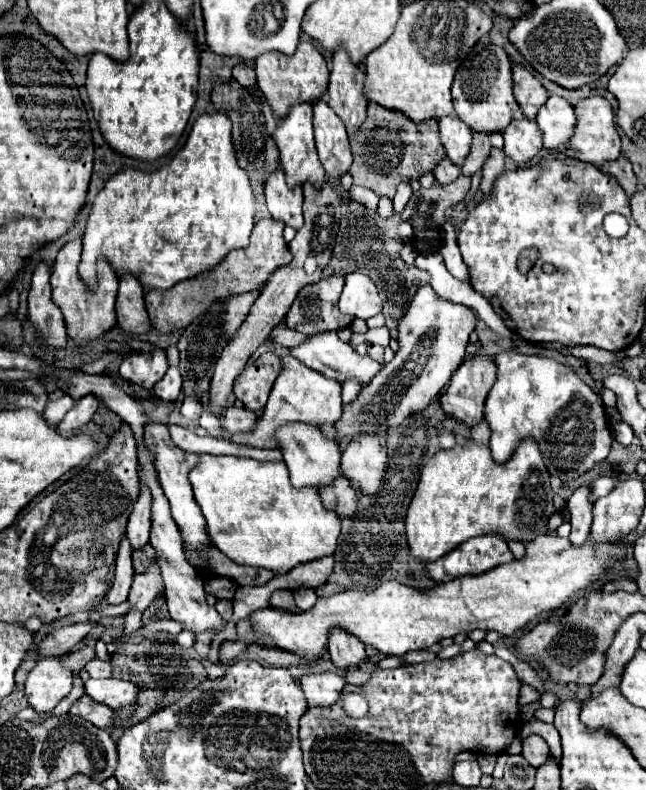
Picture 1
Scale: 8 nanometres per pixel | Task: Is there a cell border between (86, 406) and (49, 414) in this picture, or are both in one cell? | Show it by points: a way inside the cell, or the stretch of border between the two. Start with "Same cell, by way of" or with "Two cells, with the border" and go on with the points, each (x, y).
Two cells, with the border (56, 427), (63, 420), (63, 417), (67, 414), (67, 411), (70, 411), (76, 402)

